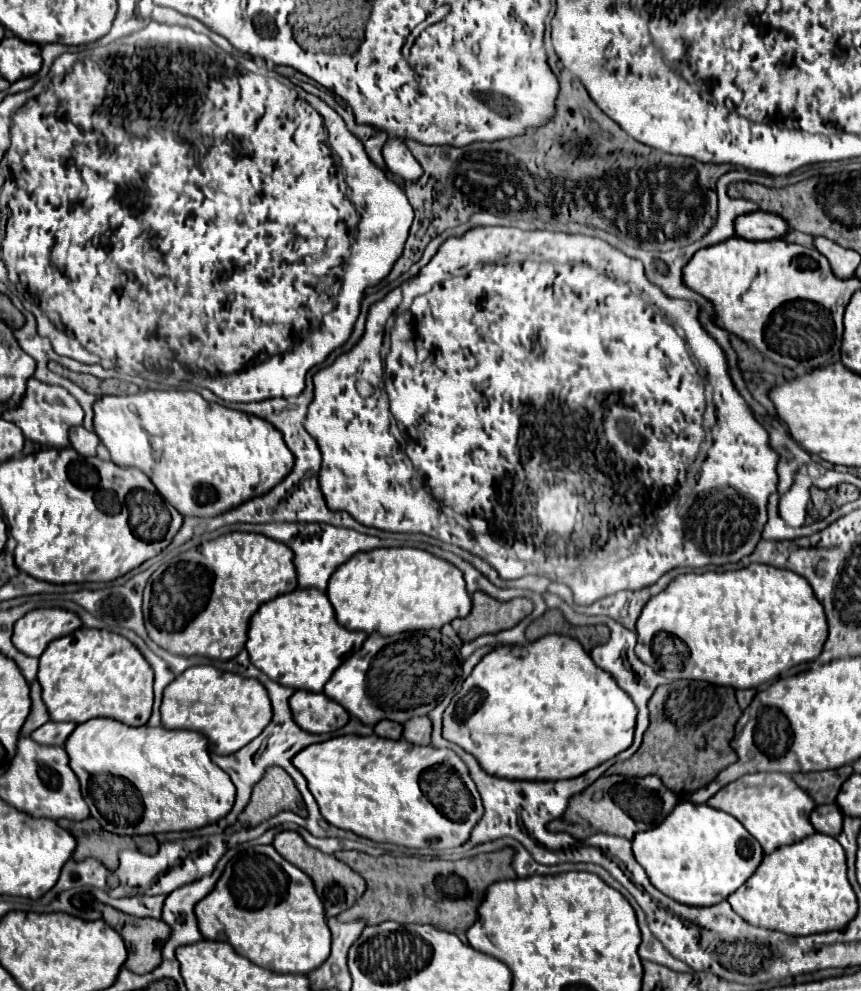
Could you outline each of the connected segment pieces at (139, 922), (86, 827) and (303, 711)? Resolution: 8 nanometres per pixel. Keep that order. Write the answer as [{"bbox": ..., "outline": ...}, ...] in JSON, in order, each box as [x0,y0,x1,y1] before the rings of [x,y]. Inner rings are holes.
[{"bbox":[100,904,168,974],"outline":[[[100,904],[100,912],[102,920],[112,926],[126,944],[128,958],[124,966],[136,974],[152,972],[160,964],[160,946],[168,940],[168,926],[162,920],[126,916],[106,904]]]},{"bbox":[58,818,124,870],"outline":[[[96,818],[88,820],[58,820],[60,826],[70,830],[78,842],[74,850],[74,860],[84,860],[84,858],[98,858],[108,870],[118,868],[118,854],[124,848],[124,836],[120,834],[110,834],[106,832]]]},{"bbox":[290,692,350,732],"outline":[[[294,692],[290,708],[296,724],[306,732],[334,732],[348,724],[350,714],[336,700],[316,692]]]}]

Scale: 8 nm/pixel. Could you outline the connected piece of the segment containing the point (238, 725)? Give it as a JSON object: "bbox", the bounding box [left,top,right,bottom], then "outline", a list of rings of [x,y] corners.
{"bbox":[160,666,272,754],"outline":[[[192,666],[164,690],[160,706],[162,726],[172,730],[202,732],[216,754],[234,754],[252,742],[272,718],[266,688],[256,678],[220,672],[214,666]]]}

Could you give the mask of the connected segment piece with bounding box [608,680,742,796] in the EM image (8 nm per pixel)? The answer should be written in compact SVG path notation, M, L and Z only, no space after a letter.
M674 680L654 692L648 702L648 710L650 726L644 732L642 746L626 762L616 762L608 774L654 774L660 776L662 782L678 796L684 796L706 786L720 770L738 760L730 746L734 726L742 716L742 710L736 704L734 688L698 680Z

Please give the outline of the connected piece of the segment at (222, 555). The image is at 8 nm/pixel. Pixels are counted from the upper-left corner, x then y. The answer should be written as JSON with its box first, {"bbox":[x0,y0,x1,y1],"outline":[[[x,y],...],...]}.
{"bbox":[144,532,298,660],"outline":[[[232,532],[210,542],[202,542],[200,546],[184,554],[188,556],[178,556],[178,560],[174,560],[172,564],[162,564],[150,576],[144,594],[146,630],[160,648],[172,654],[206,656],[210,660],[232,660],[246,644],[248,624],[256,610],[264,602],[298,588],[292,550],[286,544],[280,544],[278,540],[272,540],[268,536]]]}

